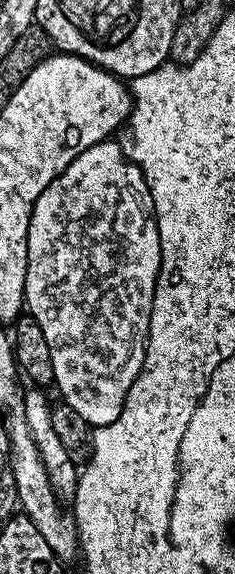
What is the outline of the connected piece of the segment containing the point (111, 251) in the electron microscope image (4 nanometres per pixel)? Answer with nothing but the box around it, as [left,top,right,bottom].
[25,140,161,428]

